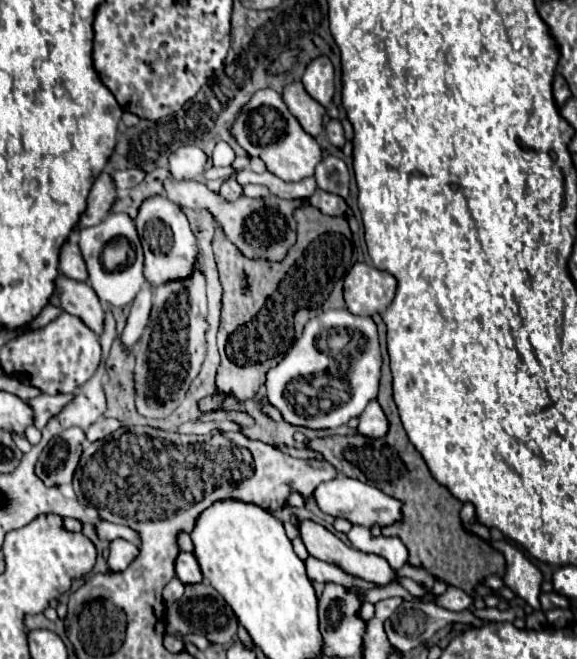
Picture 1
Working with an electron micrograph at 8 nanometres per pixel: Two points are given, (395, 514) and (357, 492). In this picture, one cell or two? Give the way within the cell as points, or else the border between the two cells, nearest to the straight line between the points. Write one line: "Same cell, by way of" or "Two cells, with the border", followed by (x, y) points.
Same cell, by way of (394, 509)

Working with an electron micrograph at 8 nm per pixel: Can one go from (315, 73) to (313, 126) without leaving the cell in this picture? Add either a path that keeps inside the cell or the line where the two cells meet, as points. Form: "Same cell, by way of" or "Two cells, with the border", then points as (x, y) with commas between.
Two cells, with the border (301, 79), (306, 92), (314, 100), (317, 100), (322, 106), (327, 108)

